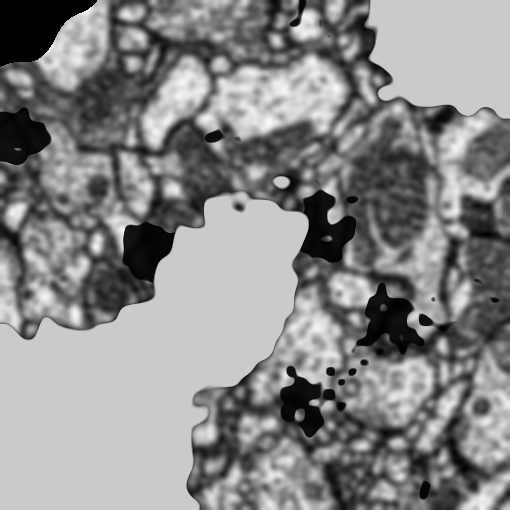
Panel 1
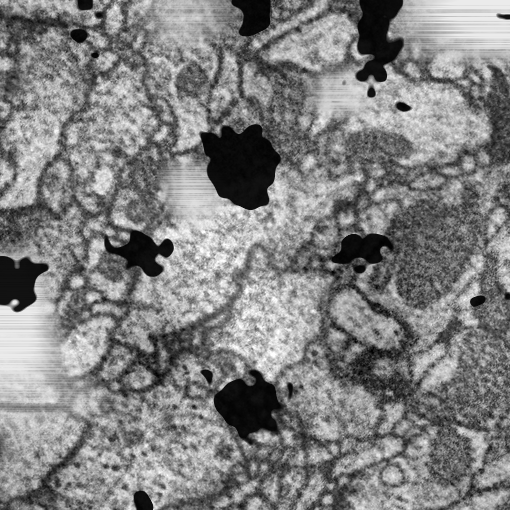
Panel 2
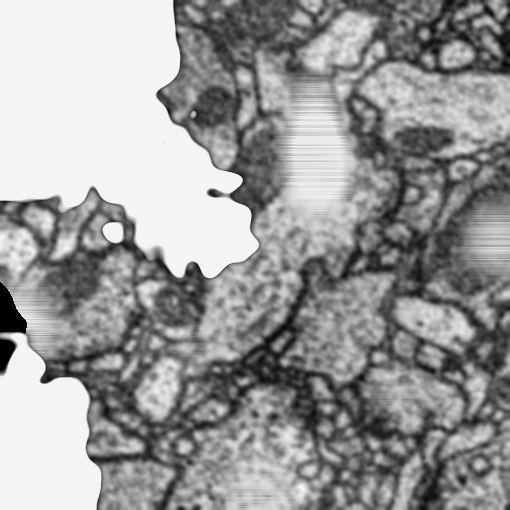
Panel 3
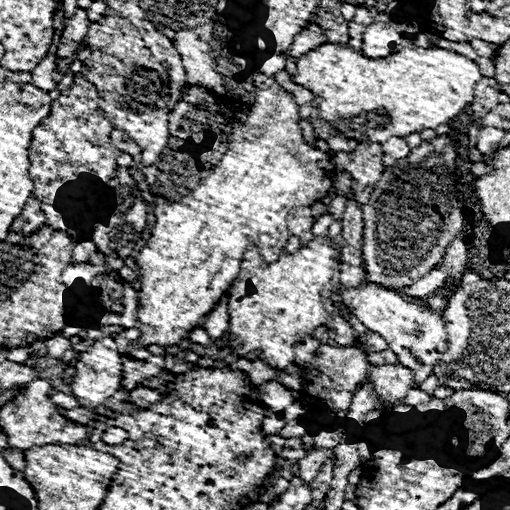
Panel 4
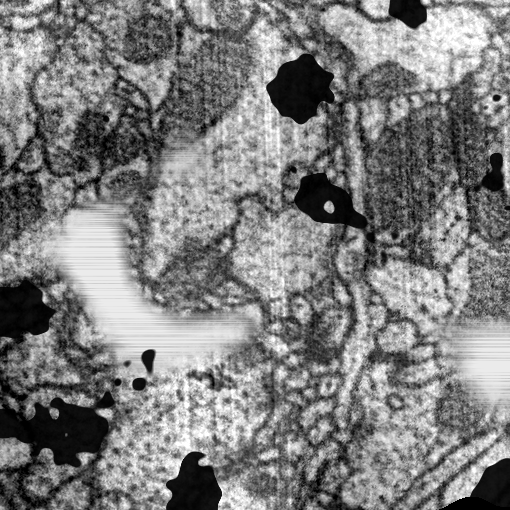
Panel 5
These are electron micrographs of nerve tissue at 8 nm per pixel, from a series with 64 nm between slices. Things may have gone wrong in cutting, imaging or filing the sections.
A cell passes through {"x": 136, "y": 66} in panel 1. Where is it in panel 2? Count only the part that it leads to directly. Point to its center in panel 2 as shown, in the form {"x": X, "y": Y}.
{"x": 290, "y": 0}

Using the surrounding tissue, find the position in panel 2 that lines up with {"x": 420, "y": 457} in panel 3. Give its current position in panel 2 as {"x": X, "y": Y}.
{"x": 336, "y": 456}

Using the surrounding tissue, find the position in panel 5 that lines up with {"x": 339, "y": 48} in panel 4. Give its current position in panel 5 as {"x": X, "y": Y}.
{"x": 344, "y": 6}

